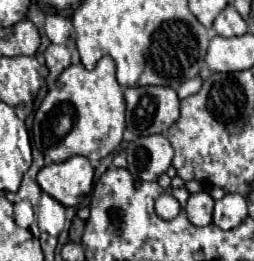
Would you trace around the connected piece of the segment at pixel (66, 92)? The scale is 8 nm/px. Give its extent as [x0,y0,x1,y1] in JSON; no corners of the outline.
[34,56,126,164]

